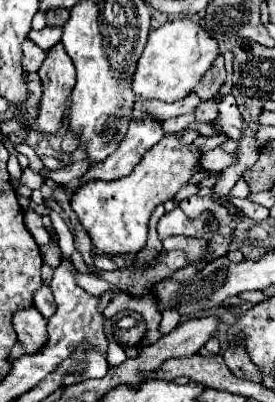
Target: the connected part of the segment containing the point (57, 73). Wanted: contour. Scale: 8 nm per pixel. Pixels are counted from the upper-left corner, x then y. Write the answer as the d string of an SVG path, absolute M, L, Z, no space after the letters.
M61 41L47 51L39 75L43 81L43 99L41 99L37 127L47 133L55 133L67 113L65 101L71 95L77 77L73 61L69 61L69 55L65 53Z

